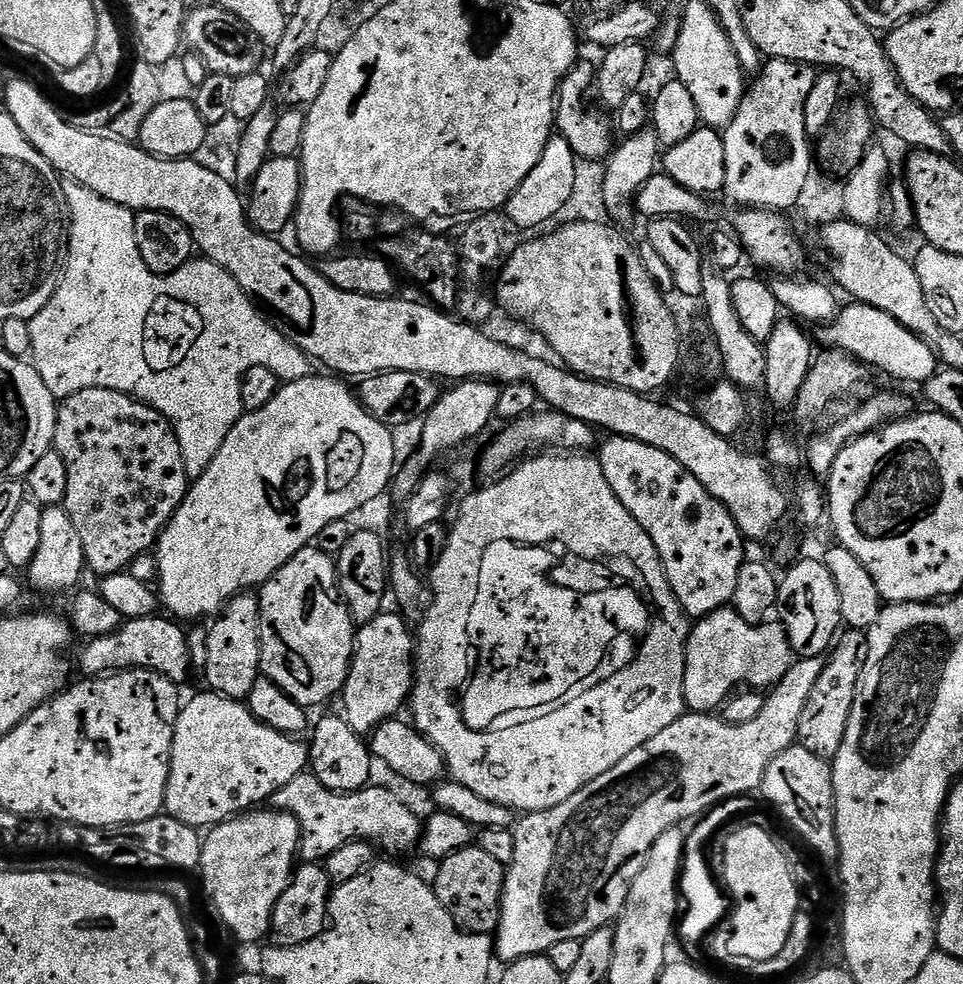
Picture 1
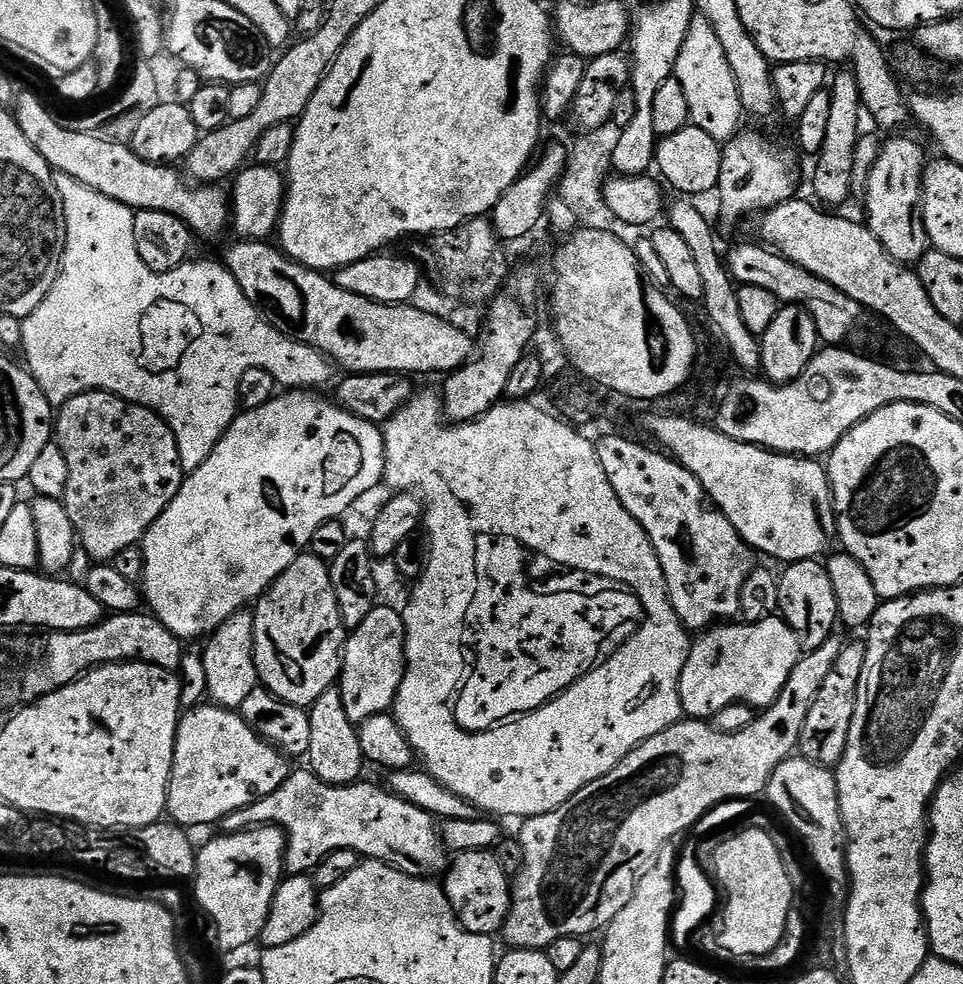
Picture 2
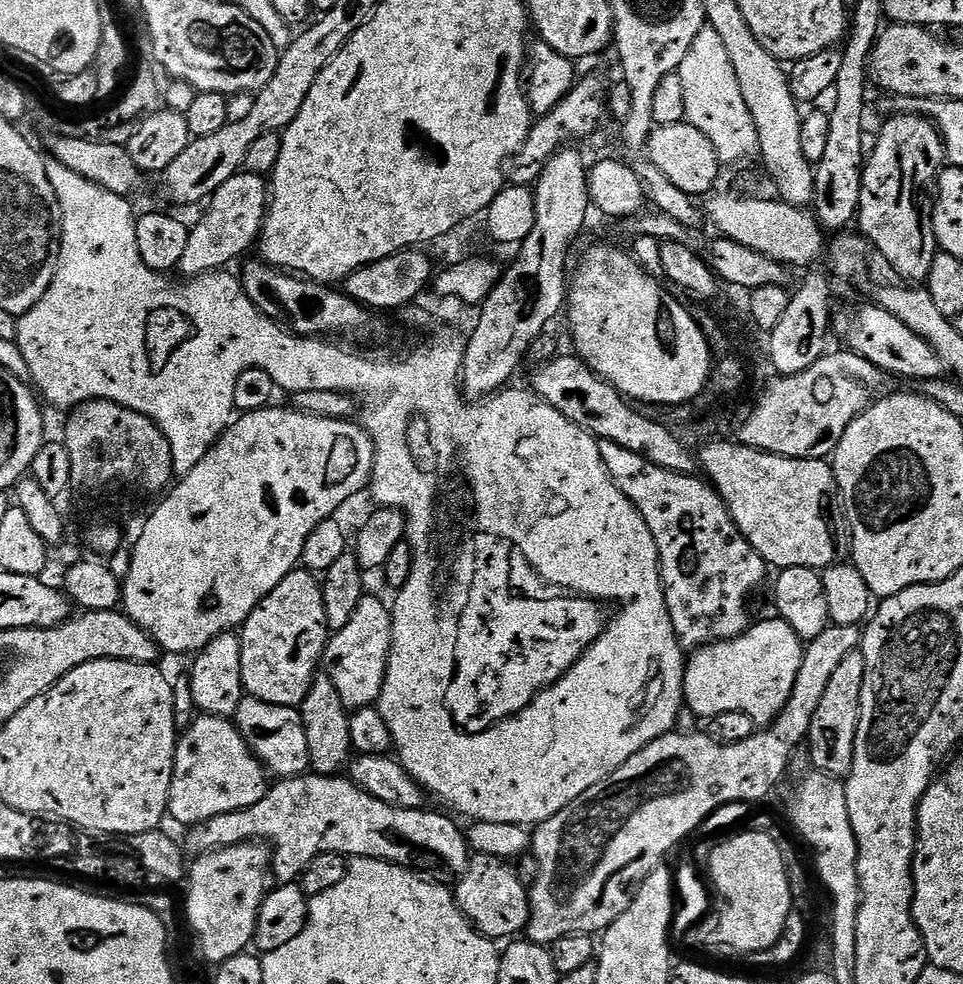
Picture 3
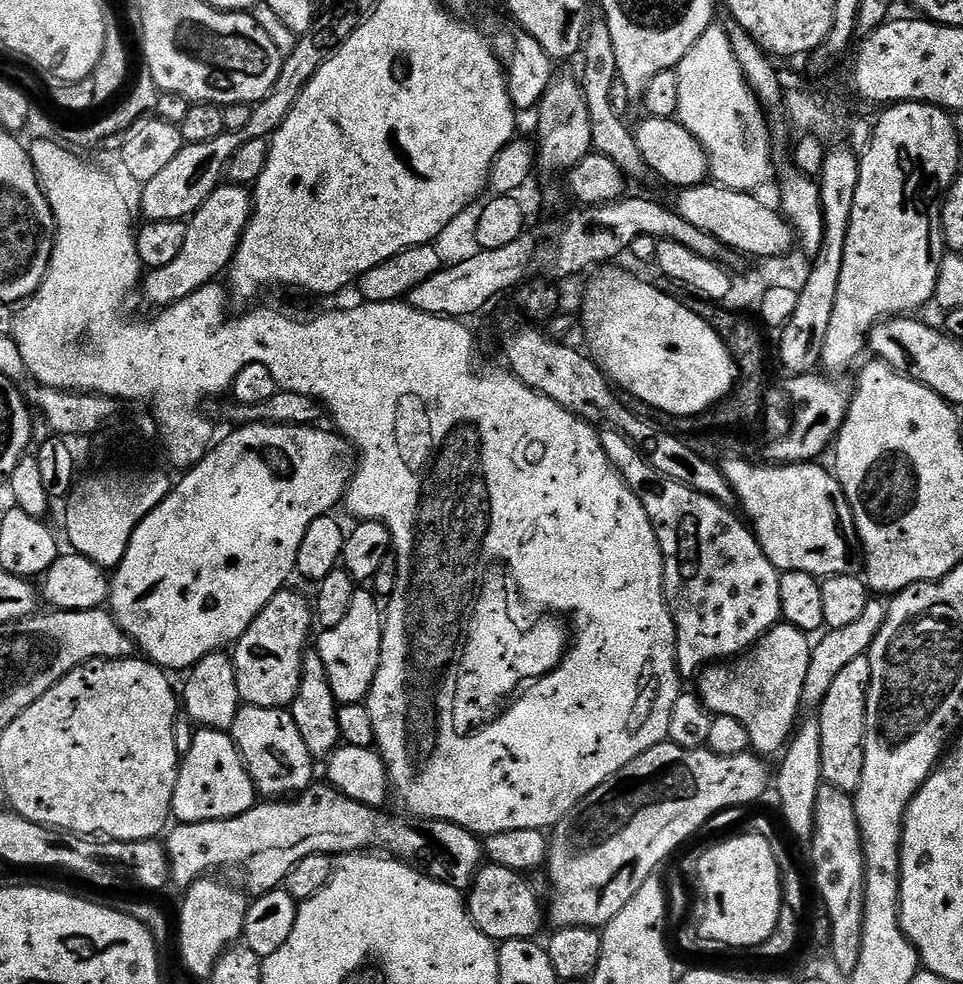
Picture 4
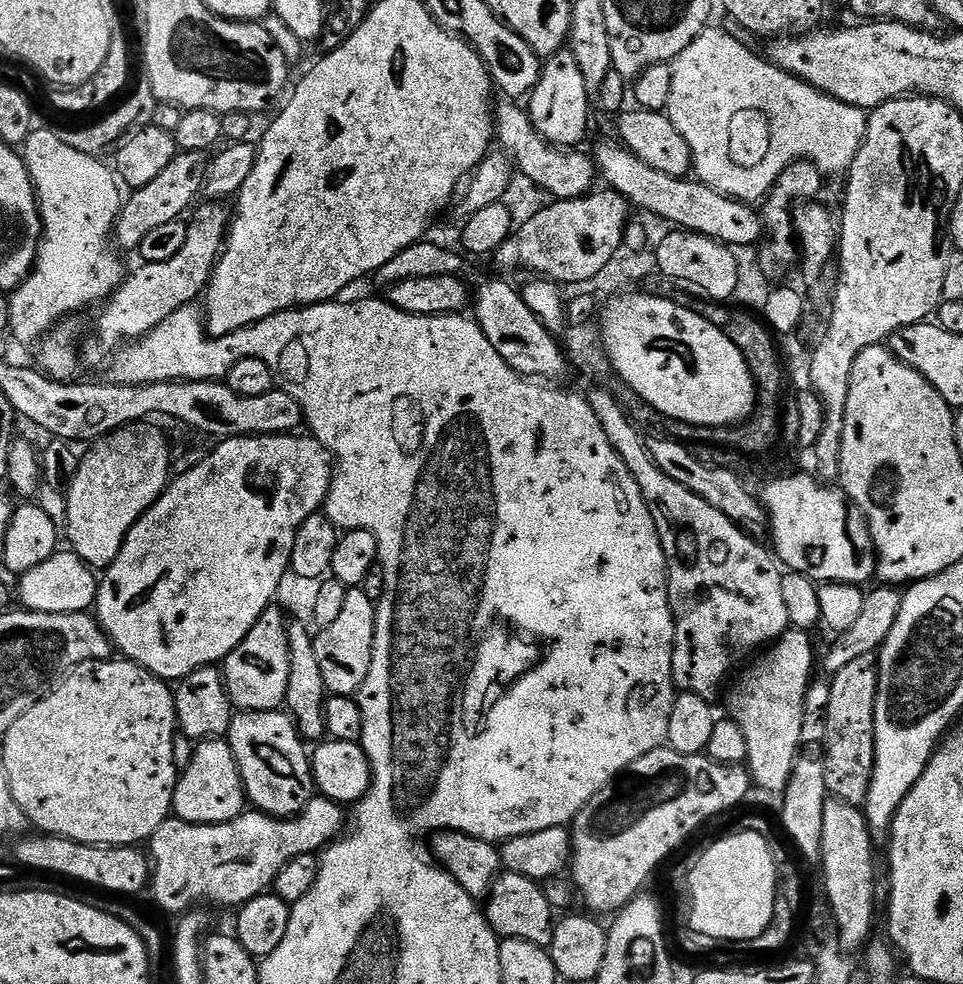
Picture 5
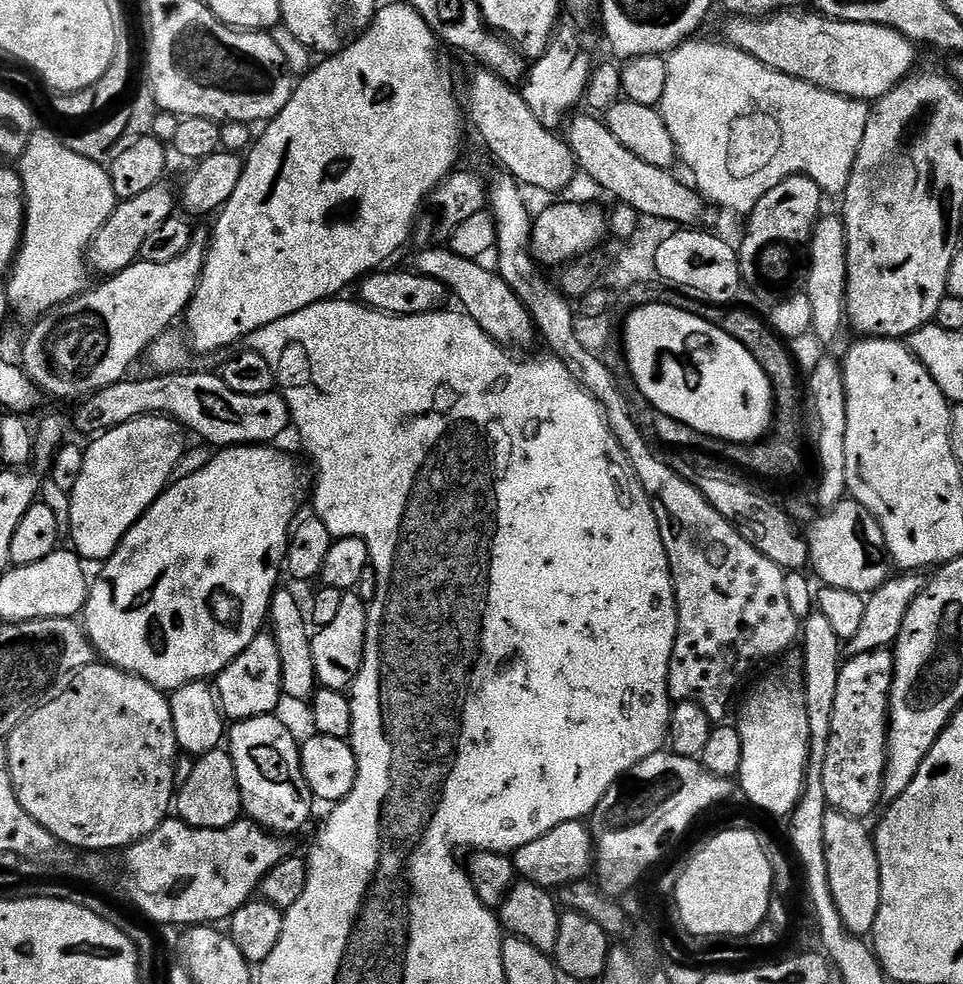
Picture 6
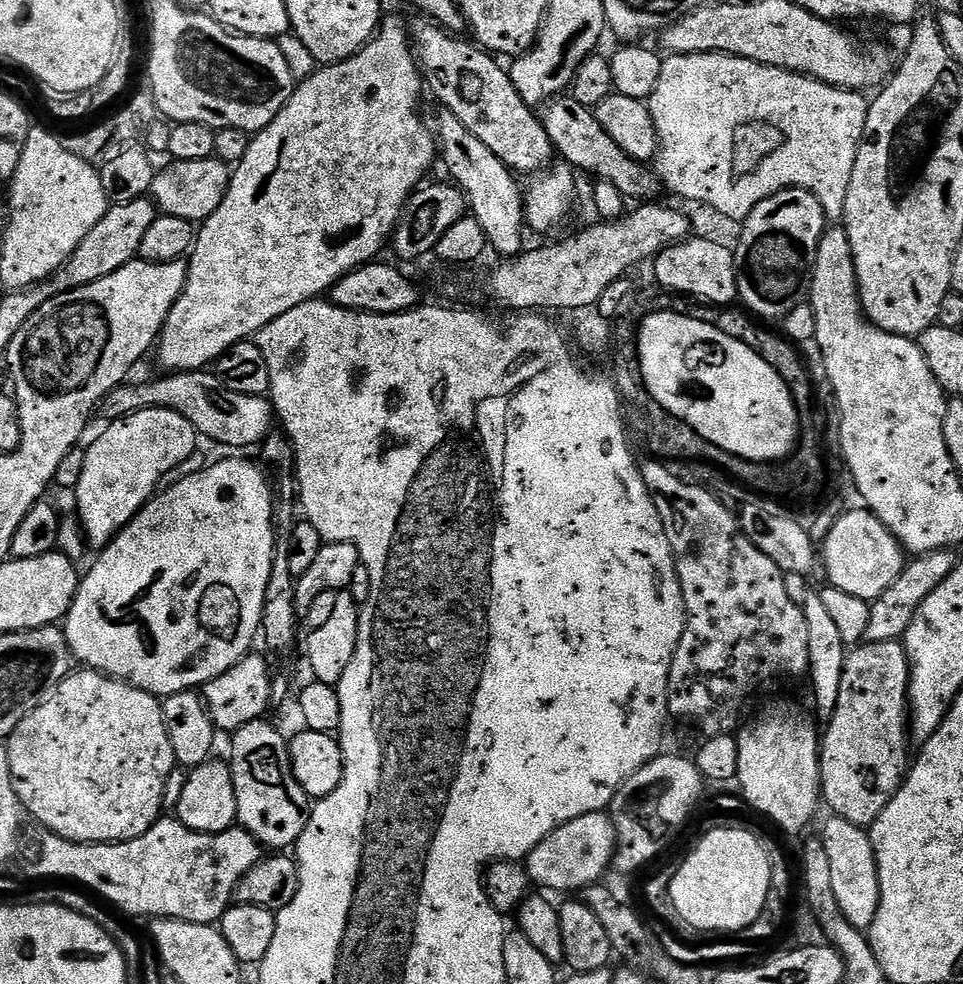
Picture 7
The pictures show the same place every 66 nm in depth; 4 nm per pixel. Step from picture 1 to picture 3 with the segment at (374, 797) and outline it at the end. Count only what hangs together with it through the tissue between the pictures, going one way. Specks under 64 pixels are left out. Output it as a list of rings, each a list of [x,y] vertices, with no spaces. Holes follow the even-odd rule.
[[[343,775],[289,776],[277,779],[262,802],[230,814],[218,814],[218,818],[195,825],[189,831],[192,833],[187,847],[192,847],[193,853],[203,854],[218,848],[263,842],[274,849],[270,868],[280,884],[299,881],[306,866],[310,866],[318,854],[338,854],[345,858],[384,860],[418,874],[429,884],[455,885],[468,869],[470,859],[465,829],[459,828],[451,820],[453,817],[443,811],[428,811],[378,802],[378,798],[366,794]]]

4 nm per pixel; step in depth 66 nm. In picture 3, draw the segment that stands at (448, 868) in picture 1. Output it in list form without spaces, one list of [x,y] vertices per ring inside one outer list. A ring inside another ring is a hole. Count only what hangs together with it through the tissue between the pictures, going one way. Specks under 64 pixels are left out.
[[[479,854],[469,859],[468,869],[454,885],[460,913],[480,935],[493,942],[519,937],[525,931],[528,923],[528,894],[529,889],[519,881],[515,871],[505,861]]]

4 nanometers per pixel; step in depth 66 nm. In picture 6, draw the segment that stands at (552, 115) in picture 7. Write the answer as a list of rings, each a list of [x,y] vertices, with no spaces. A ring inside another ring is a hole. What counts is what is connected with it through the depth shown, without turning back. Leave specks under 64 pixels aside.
[[[573,115],[567,121],[566,139],[568,149],[574,154],[579,171],[584,172],[600,188],[605,188],[612,200],[632,207],[640,216],[670,219],[680,226],[696,226],[704,216],[706,201],[695,187],[680,184],[680,180],[667,168],[650,166],[650,162],[642,162],[638,154],[630,154],[614,134],[610,134],[608,125],[595,115]]]

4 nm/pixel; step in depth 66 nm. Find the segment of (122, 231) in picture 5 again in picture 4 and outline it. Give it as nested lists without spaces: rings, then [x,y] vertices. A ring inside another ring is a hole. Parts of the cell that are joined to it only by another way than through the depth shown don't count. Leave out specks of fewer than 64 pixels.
[[[225,132],[214,142],[198,142],[185,144],[178,155],[168,163],[155,178],[142,185],[144,197],[140,200],[140,208],[144,211],[144,220],[166,222],[167,220],[187,221],[210,198],[210,194],[219,188],[225,179],[228,163],[234,154],[244,145],[245,137],[238,132]]]

